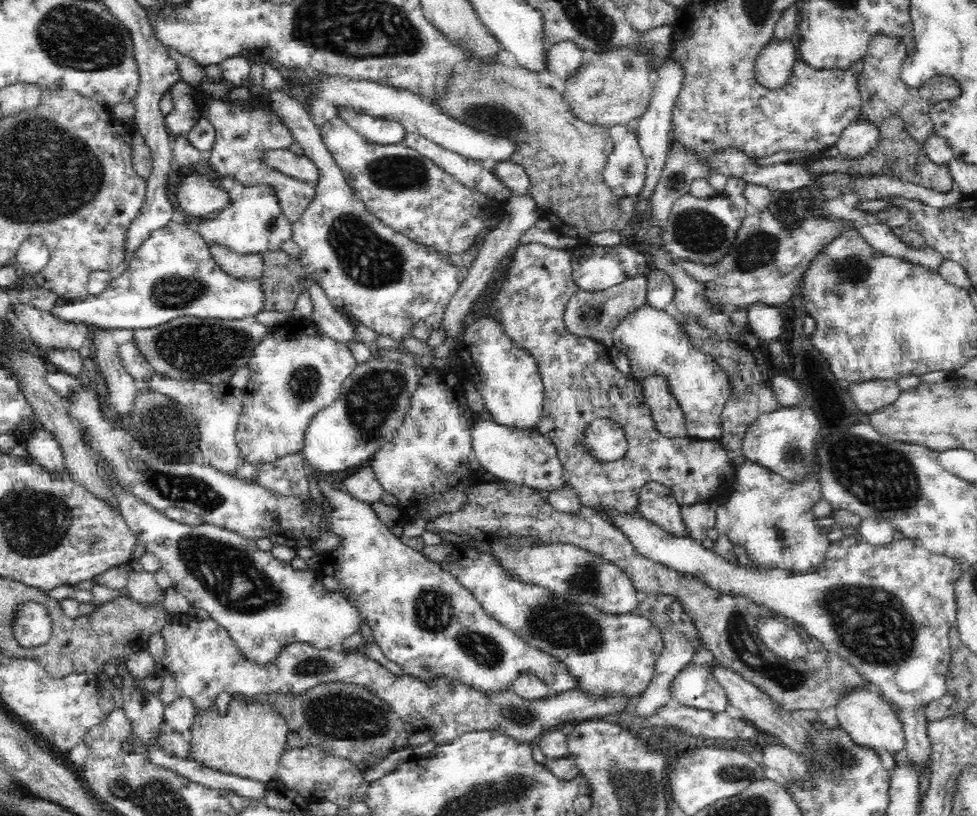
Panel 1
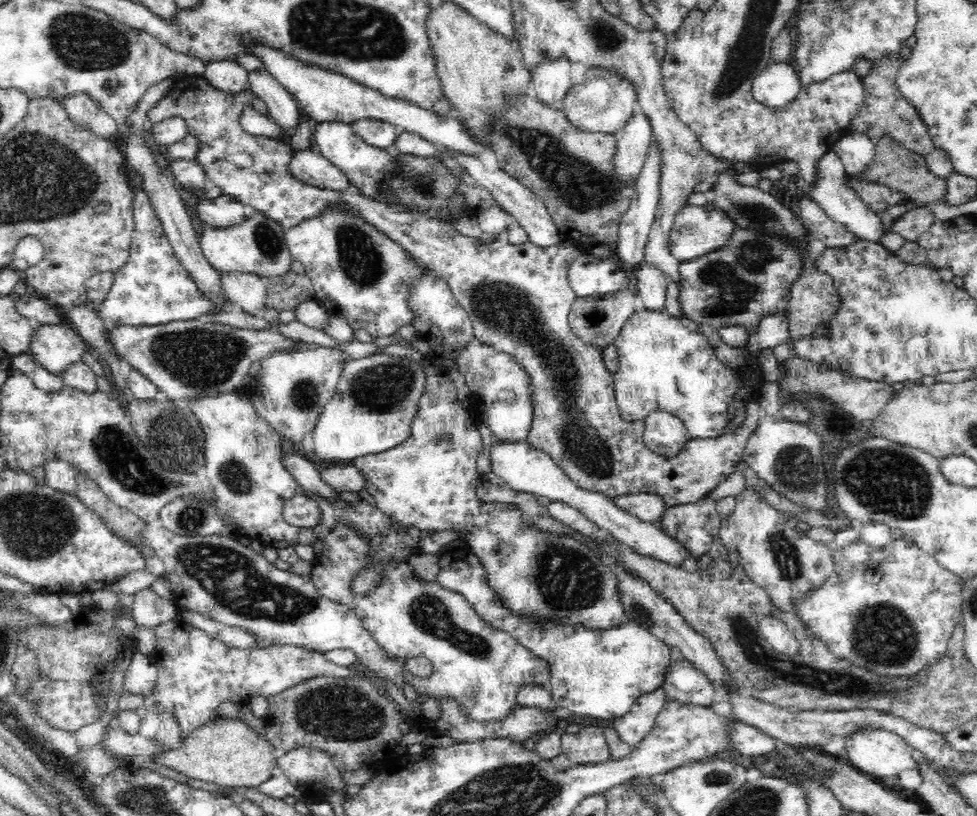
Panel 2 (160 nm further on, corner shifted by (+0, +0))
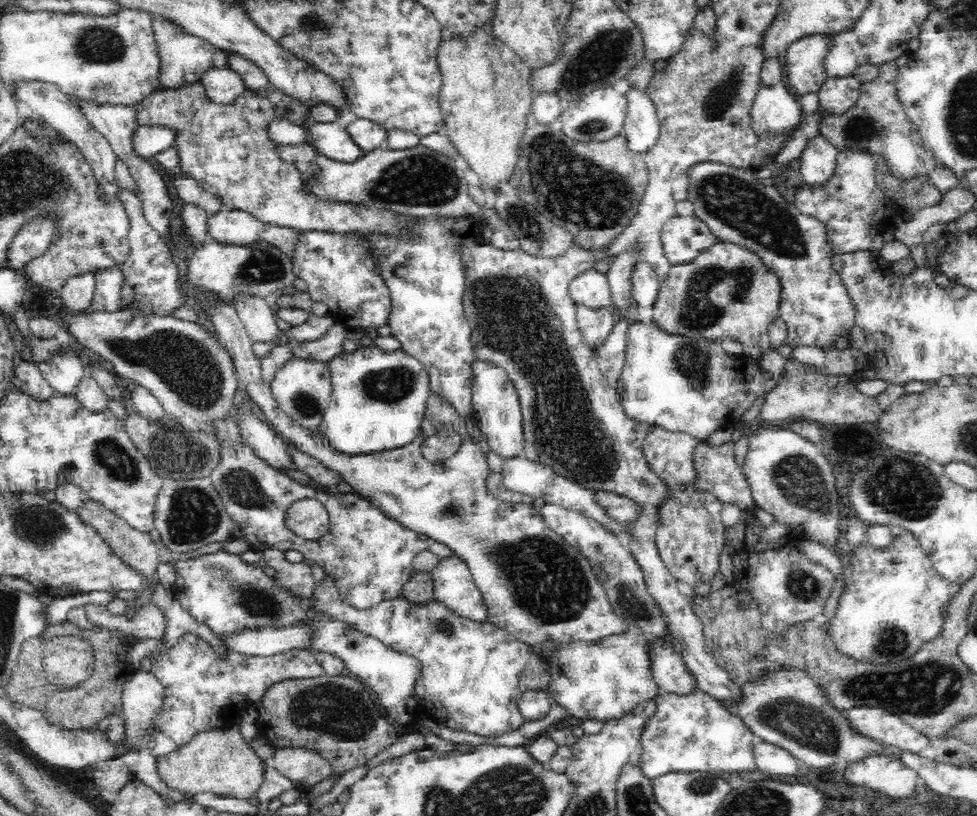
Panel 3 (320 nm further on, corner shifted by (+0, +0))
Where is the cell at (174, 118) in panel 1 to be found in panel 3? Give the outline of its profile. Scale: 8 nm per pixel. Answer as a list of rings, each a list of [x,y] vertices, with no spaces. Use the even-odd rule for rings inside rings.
[[[140,126],[134,129],[132,146],[135,154],[152,158],[155,154],[173,146],[175,130],[161,126]]]

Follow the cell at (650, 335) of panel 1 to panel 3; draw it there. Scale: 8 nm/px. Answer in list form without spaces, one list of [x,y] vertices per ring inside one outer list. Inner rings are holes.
[[[630,321],[628,324],[628,346],[625,348],[625,366],[618,378],[617,394],[624,414],[638,423],[686,432],[699,441],[706,440],[716,430],[738,423],[741,416],[754,406],[756,398],[765,396],[778,384],[778,379],[762,369],[752,357],[729,356],[716,341],[704,337],[694,338],[682,333],[670,333],[658,323]]]

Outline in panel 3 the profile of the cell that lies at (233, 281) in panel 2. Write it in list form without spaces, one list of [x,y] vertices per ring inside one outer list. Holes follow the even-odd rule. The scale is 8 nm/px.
[[[234,294],[234,306],[240,320],[244,323],[248,336],[253,342],[272,342],[282,336],[287,342],[284,331],[276,324],[275,312],[269,307],[270,300],[252,297],[252,294]]]

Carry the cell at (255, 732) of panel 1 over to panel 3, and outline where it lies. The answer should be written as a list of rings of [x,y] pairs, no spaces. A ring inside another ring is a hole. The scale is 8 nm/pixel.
[[[239,726],[230,729],[209,729],[197,733],[186,745],[166,755],[157,757],[158,774],[168,788],[174,788],[184,796],[199,792],[212,792],[228,798],[252,798],[260,790],[266,763],[242,740]]]

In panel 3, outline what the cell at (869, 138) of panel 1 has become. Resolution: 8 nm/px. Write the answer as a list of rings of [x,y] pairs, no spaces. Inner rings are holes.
[[[845,147],[837,154],[834,175],[824,190],[808,187],[803,182],[796,189],[795,205],[805,216],[825,225],[834,254],[879,252],[884,244],[895,240],[895,232],[905,218],[912,220],[902,208],[888,201],[877,186],[875,159],[867,149]]]

